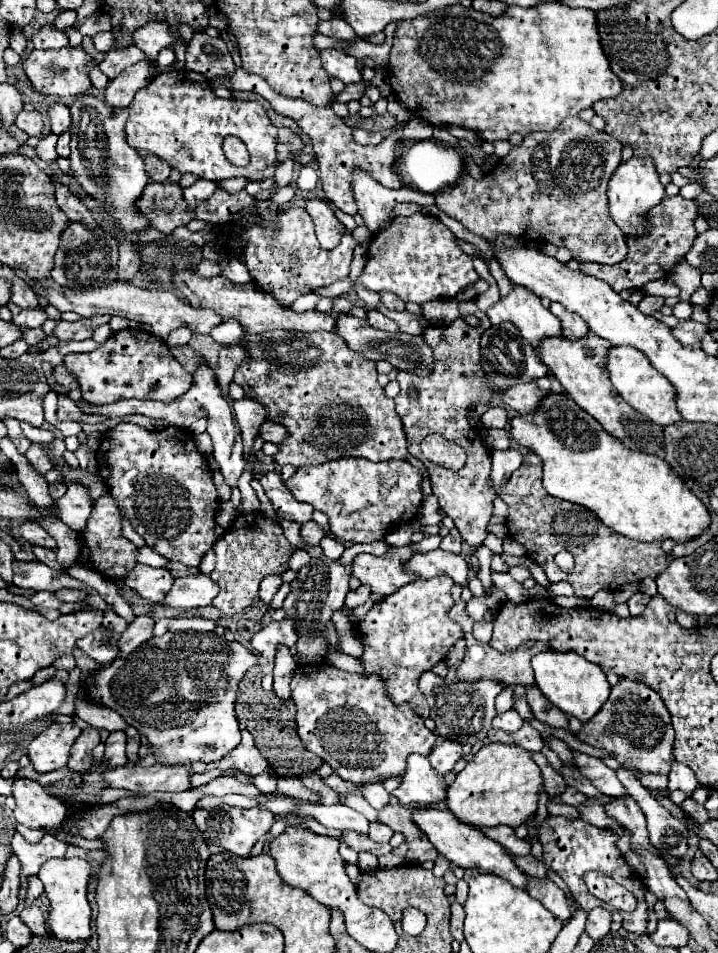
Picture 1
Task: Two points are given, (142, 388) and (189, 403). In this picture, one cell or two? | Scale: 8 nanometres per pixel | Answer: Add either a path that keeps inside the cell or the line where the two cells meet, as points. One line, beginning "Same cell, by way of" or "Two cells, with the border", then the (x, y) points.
Two cells, with the border (82, 400), (90, 404), (111, 404), (129, 399), (151, 400), (169, 404), (191, 389), (193, 386), (192, 374)

